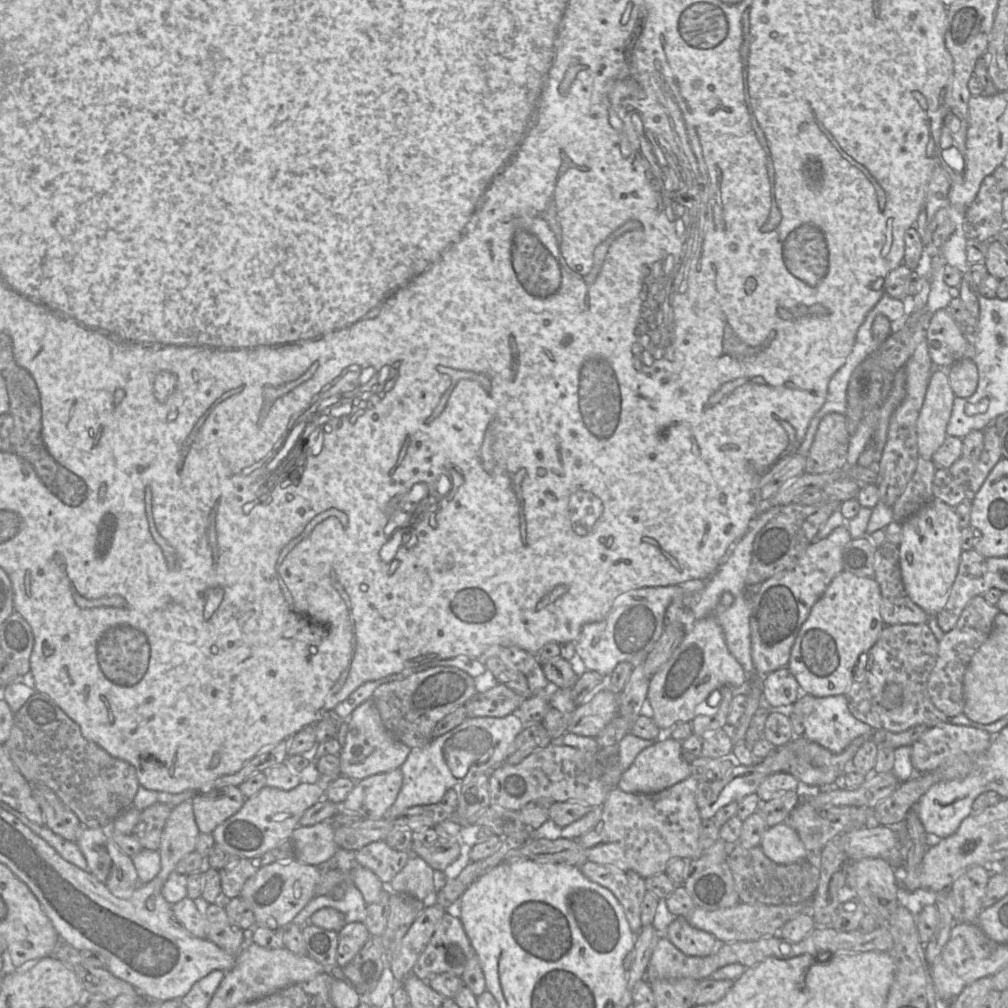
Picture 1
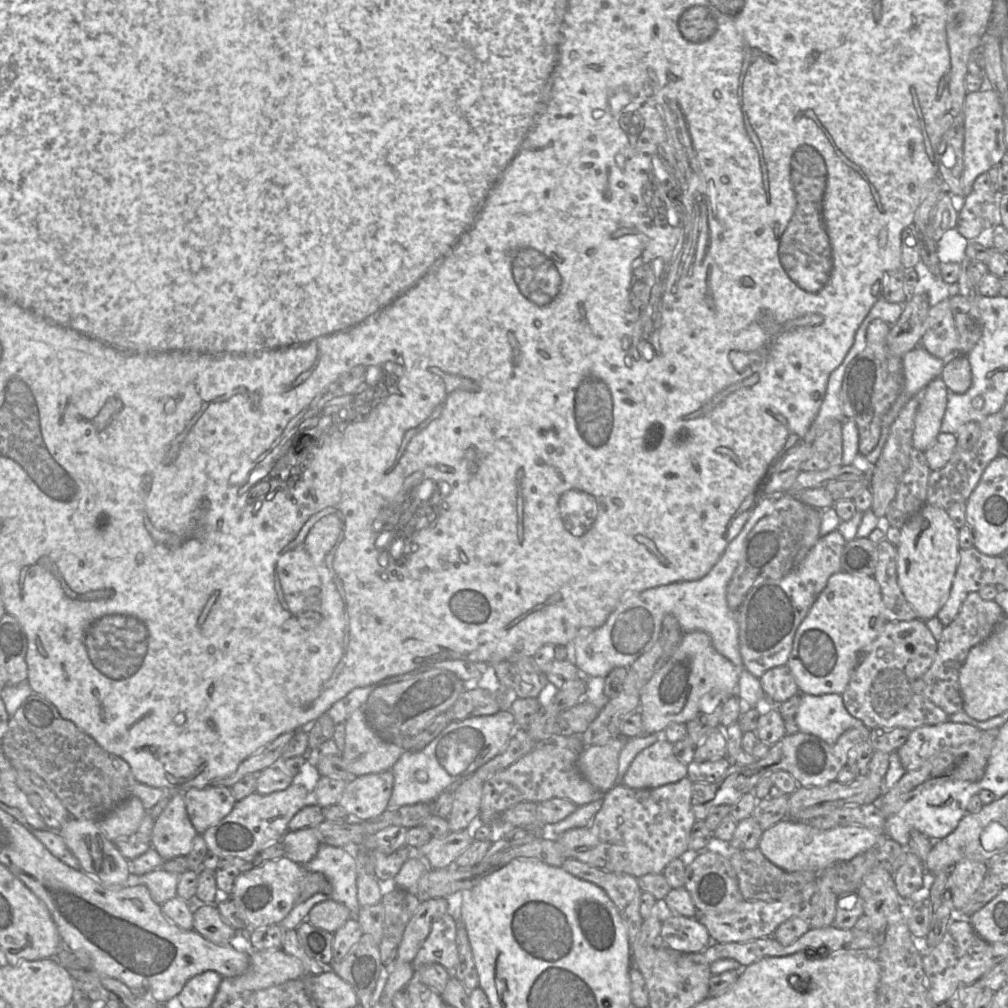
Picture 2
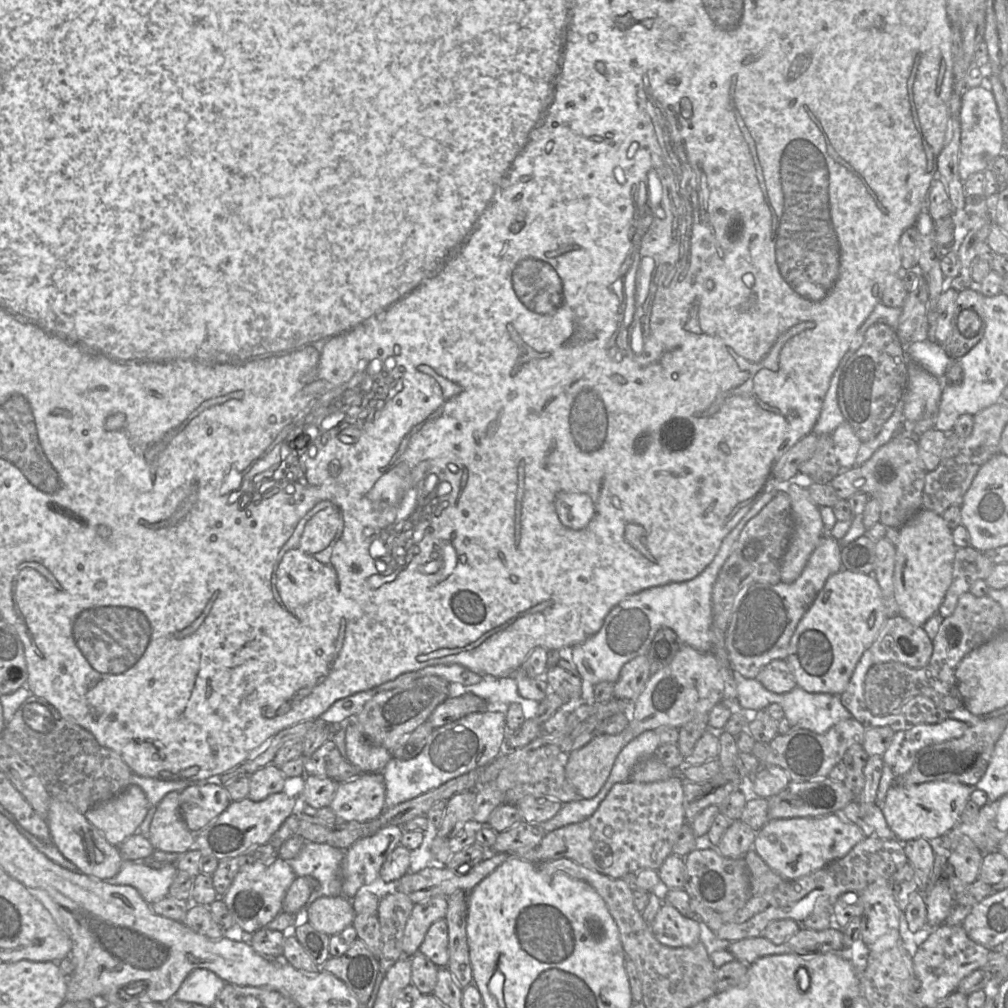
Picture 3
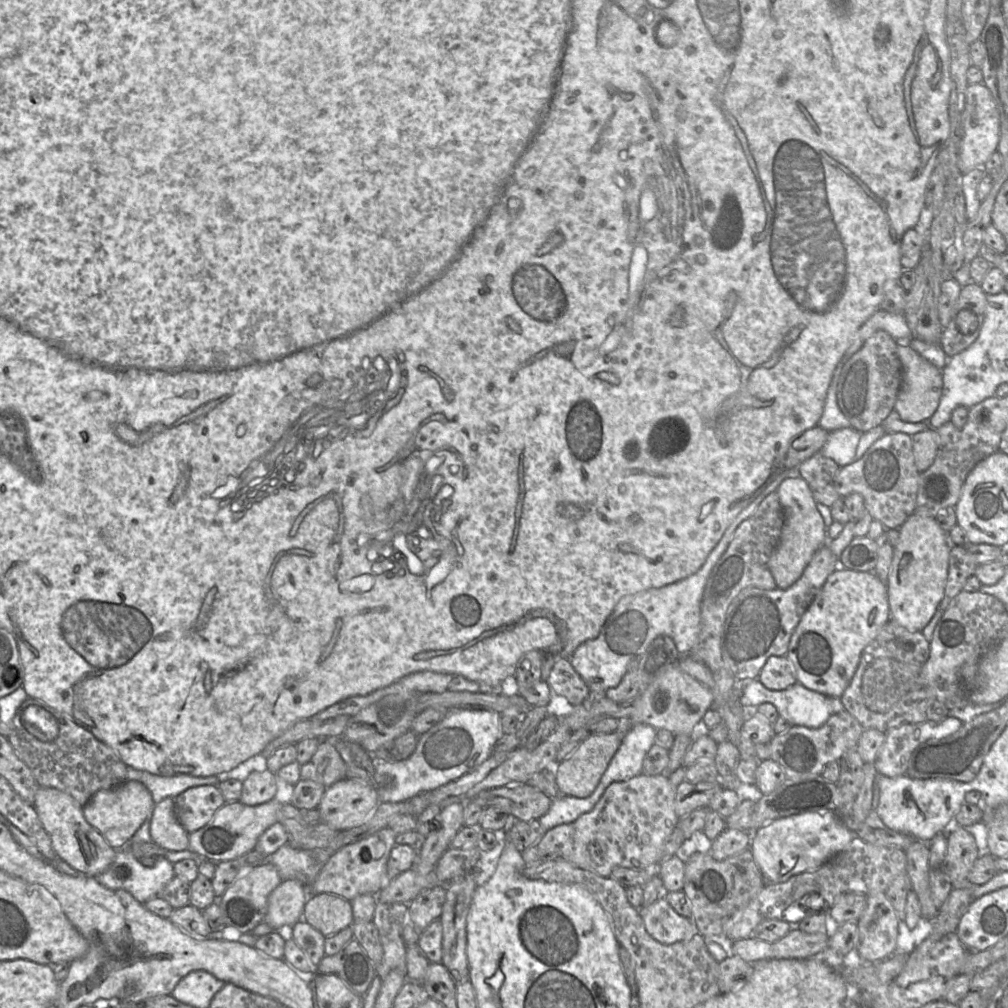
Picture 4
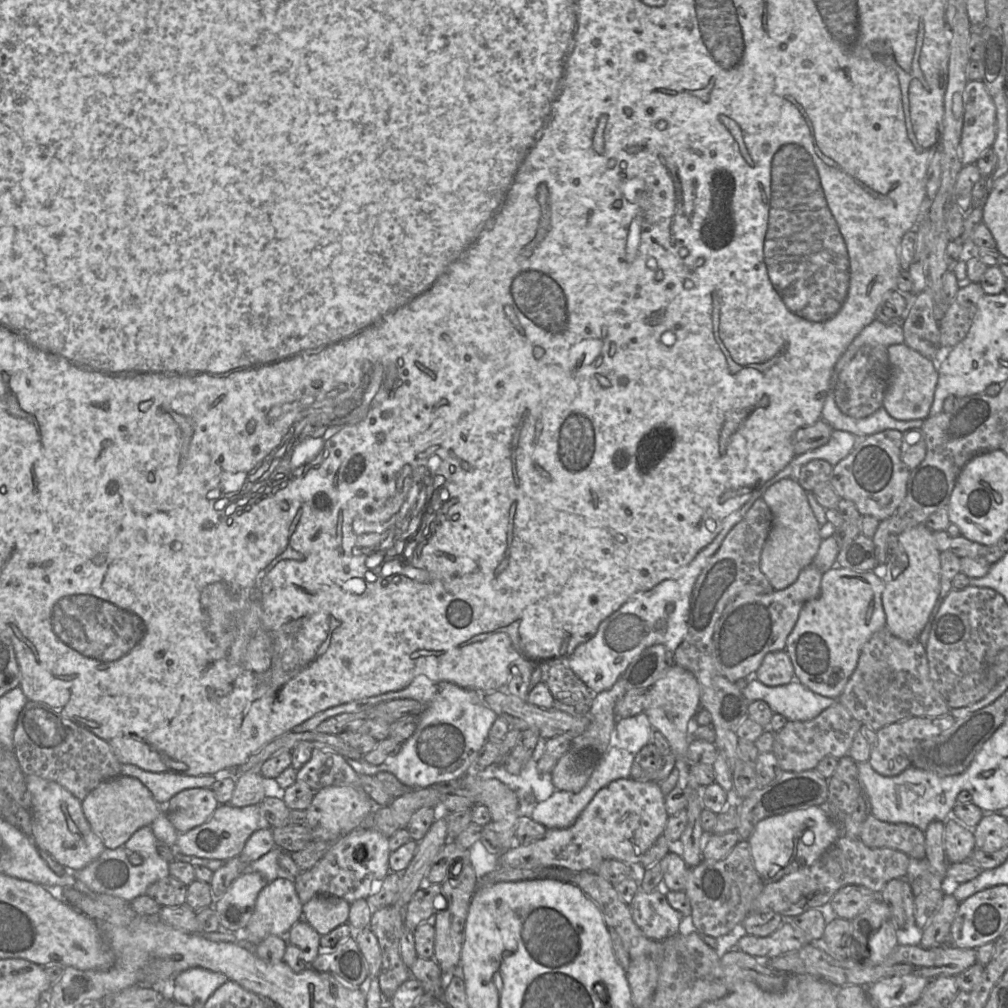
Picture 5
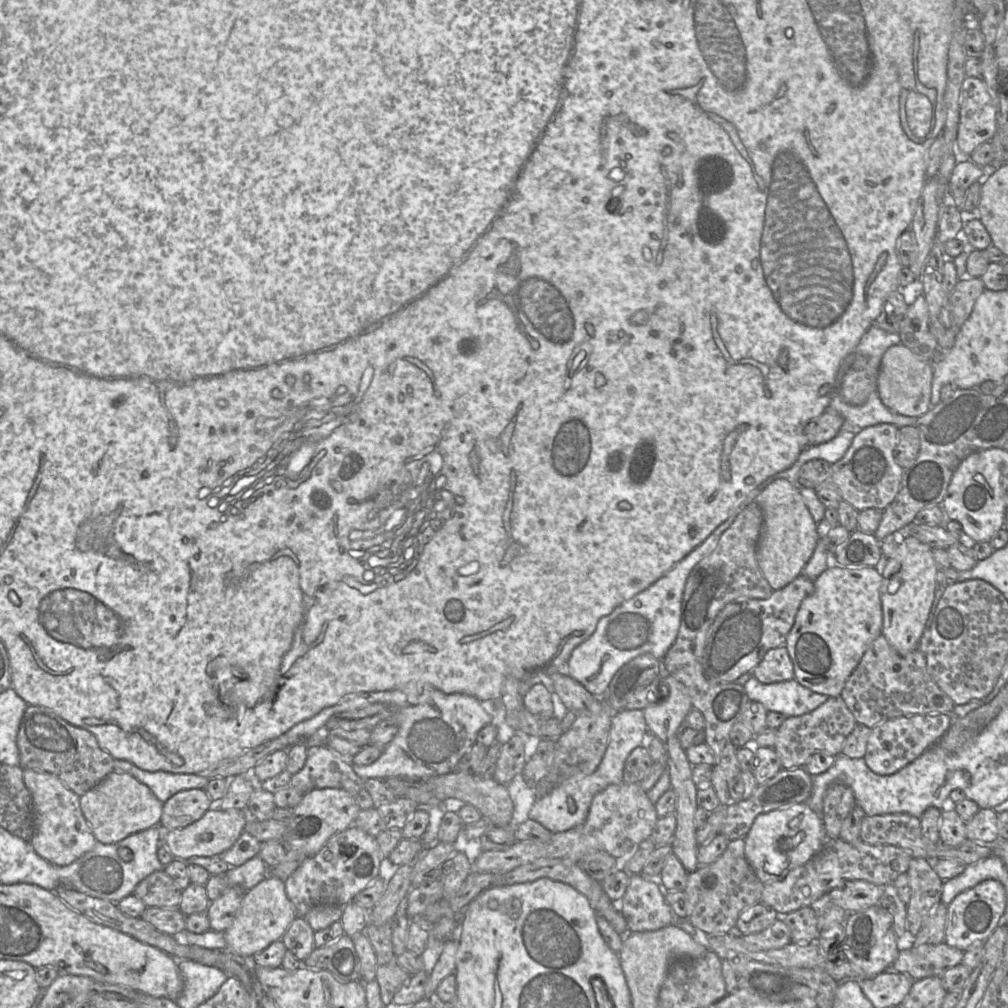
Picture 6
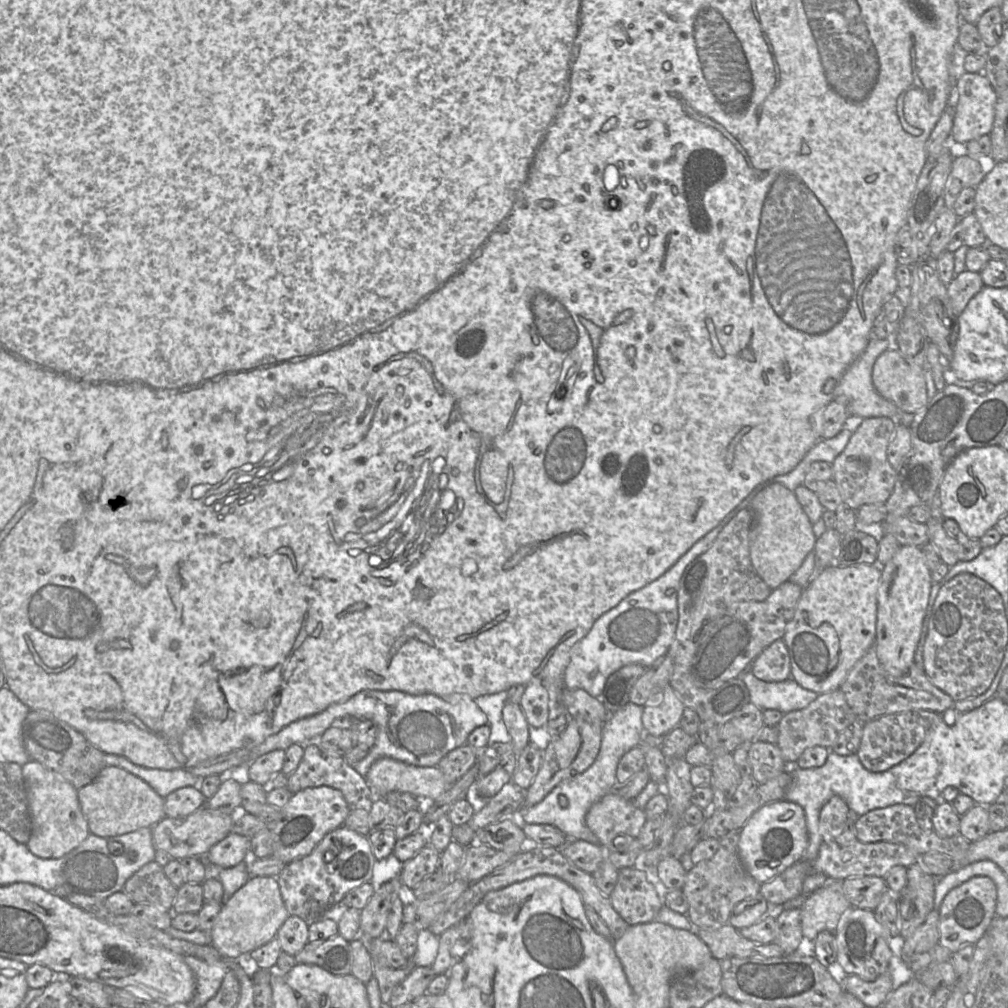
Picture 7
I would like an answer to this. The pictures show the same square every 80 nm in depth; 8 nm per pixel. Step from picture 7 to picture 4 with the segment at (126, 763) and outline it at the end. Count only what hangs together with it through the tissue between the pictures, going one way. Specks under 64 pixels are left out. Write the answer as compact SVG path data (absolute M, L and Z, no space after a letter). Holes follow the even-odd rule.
M127 768L126 780L142 783L151 793L153 801L158 804L165 798L175 798L185 790L204 785L220 784L217 776L193 777L189 775L160 776L146 771Z

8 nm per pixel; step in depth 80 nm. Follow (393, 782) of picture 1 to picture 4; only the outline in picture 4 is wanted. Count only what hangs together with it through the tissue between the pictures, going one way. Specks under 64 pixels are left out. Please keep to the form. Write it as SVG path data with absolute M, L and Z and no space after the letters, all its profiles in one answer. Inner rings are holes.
M344 779L326 788L317 809L322 822L342 831L363 824L379 803L376 787Z

